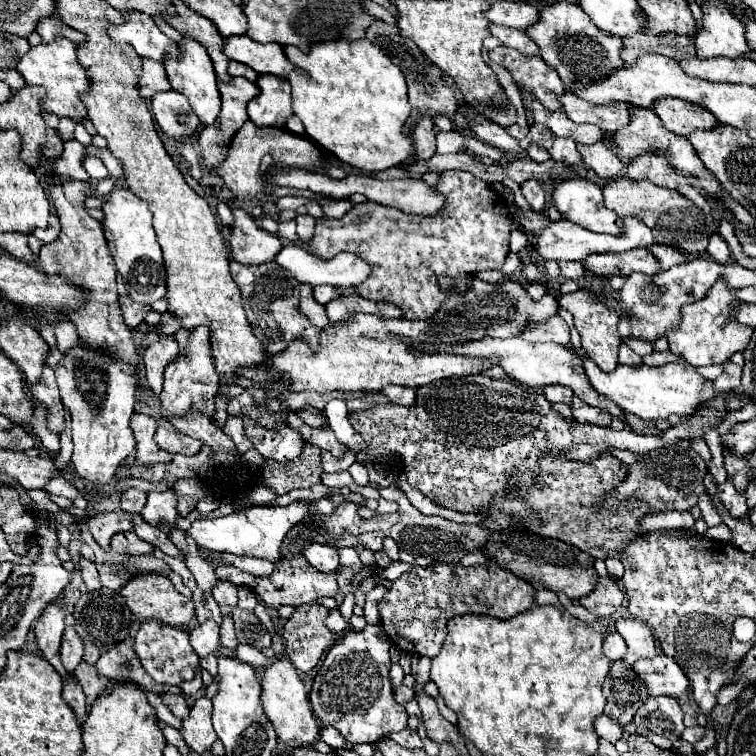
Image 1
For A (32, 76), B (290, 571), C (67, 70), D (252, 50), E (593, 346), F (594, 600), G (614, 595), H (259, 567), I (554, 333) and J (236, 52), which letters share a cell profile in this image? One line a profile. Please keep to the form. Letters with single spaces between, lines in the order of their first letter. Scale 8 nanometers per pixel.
A C
B
D J
E
F G
H
I

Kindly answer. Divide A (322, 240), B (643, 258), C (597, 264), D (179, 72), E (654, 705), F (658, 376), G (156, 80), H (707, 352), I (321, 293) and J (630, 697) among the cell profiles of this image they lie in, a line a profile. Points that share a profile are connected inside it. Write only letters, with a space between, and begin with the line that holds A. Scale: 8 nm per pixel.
A
B C
D
E
F
G
H
I
J

